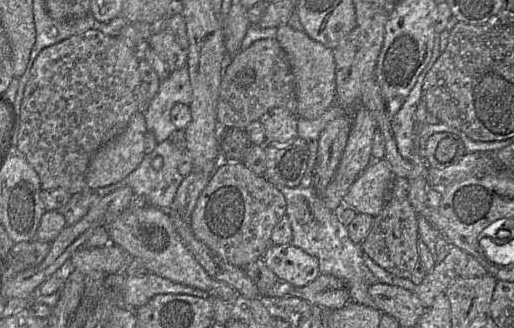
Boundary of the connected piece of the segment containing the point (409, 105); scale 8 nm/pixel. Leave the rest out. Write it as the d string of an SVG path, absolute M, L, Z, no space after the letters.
M422 70L415 85L405 99L399 111L391 118L391 127L399 153L413 165L424 167L429 171L429 163L421 156L416 147L416 130L414 115L421 100L423 81L429 70Z

